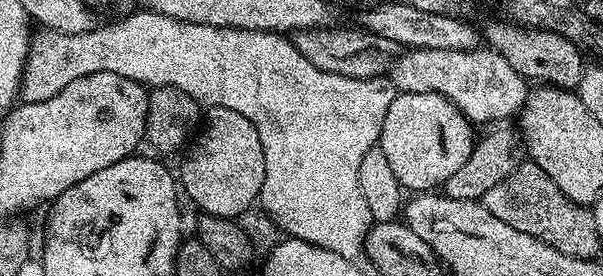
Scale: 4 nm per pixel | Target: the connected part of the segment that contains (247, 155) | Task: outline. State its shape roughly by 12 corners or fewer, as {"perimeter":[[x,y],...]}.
{"perimeter":[[206,107],[177,169],[202,213],[235,220],[265,180],[257,128]]}

